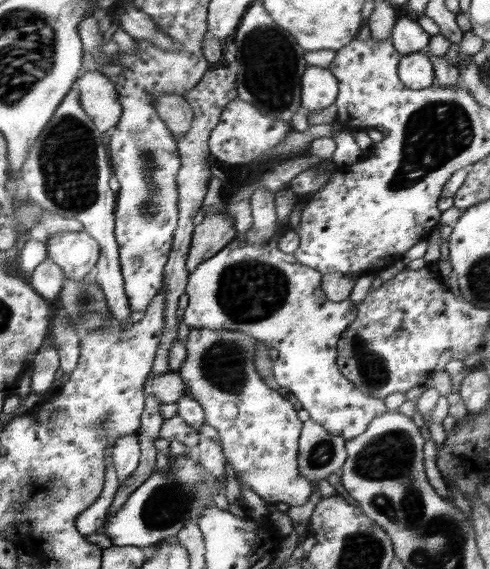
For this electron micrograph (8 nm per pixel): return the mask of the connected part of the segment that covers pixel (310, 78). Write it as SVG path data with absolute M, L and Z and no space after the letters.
M307 66L301 80L301 107L318 112L336 101L339 78L327 67Z

